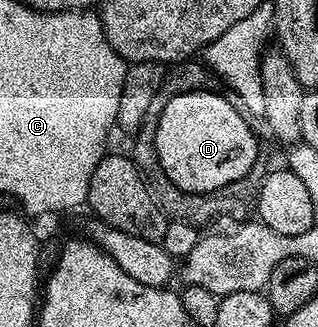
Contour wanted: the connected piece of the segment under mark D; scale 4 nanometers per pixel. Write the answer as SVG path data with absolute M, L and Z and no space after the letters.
M203 89L174 96L161 111L156 135L158 161L167 177L191 195L220 190L246 175L255 163L258 137L243 119L241 108L229 99Z

